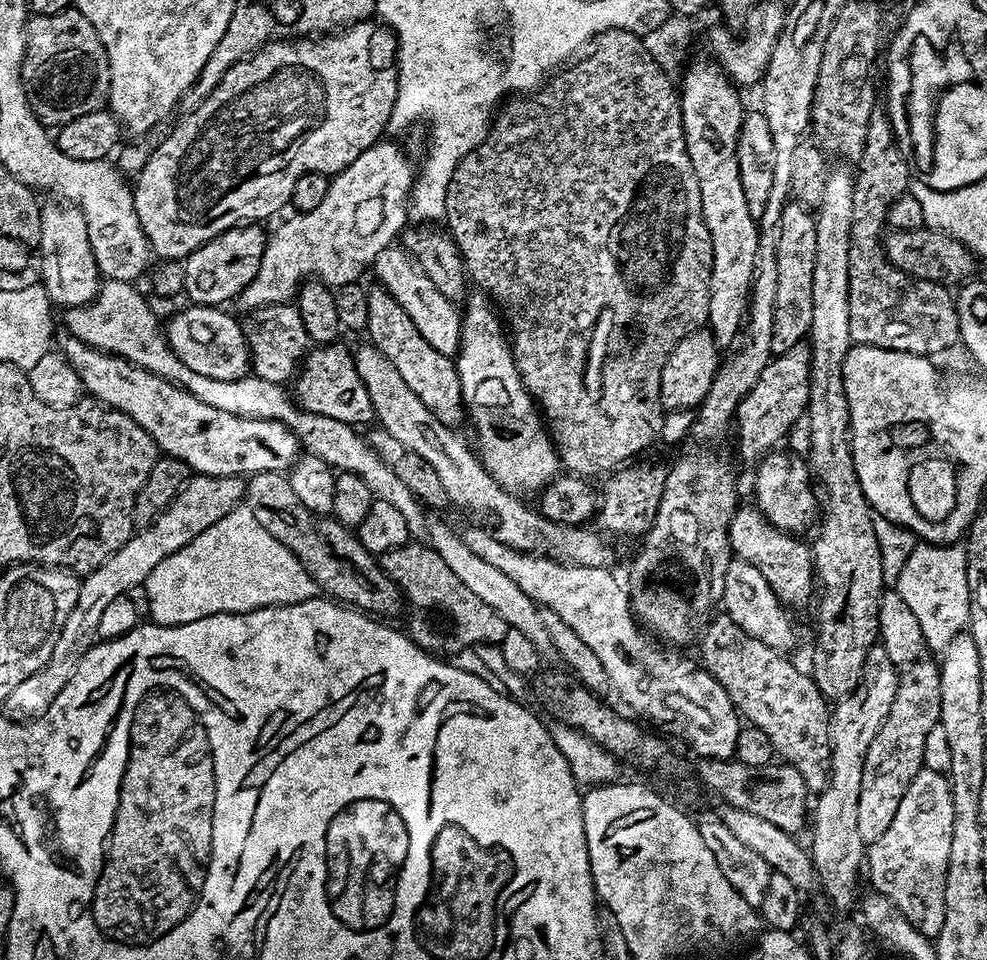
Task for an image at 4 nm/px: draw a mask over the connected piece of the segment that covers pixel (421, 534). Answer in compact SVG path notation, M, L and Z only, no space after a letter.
M299 410L294 413L291 424L288 428L297 433L299 437L312 438L322 445L324 461L331 465L333 469L339 471L357 472L362 476L368 486L372 488L373 495L379 499L391 502L395 508L401 511L406 519L406 526L409 535L418 542L425 541L428 537L429 519L422 514L421 501L415 494L400 480L397 474L382 460L381 456L371 443L364 439L356 432L358 431L353 425L347 422L328 418L322 414L316 414L305 410Z

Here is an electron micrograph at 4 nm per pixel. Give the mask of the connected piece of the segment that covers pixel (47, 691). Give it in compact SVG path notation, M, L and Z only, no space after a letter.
M193 475L162 514L158 514L152 523L133 531L132 537L109 560L102 562L102 566L98 566L96 571L89 573L81 581L77 602L66 619L49 662L8 695L7 707L12 707L17 712L13 712L17 717L35 718L58 698L66 682L74 676L74 670L80 664L81 658L92 647L98 633L104 608L102 597L100 598L100 591L104 588L104 574L118 578L118 581L112 580L108 584L113 595L129 595L133 591L131 588L136 588L139 584L141 587L147 581L158 562L182 550L190 541L198 538L198 534L214 526L214 522L218 522L227 512L237 507L245 496L246 484L239 476Z

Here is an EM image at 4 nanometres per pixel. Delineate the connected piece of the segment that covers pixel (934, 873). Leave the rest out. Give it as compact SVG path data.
M923 767L910 782L898 814L890 822L890 830L882 838L871 841L866 852L866 872L872 875L872 884L879 895L885 896L910 921L922 935L935 938L942 930L944 917L944 891L946 890L946 870L950 866L950 838L954 834L954 798L952 782L945 773Z

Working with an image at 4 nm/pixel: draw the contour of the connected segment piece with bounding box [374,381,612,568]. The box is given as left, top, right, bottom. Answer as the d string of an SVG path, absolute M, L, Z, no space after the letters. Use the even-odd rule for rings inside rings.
M402 382L406 398L402 402L384 402L382 408L374 408L375 419L379 427L389 431L394 438L410 451L417 452L438 472L438 477L453 501L455 499L464 508L473 508L476 512L485 512L496 523L494 534L503 544L510 544L524 552L547 554L559 558L569 565L578 567L608 568L612 560L612 548L603 540L599 531L591 532L588 526L565 526L549 520L543 511L527 508L521 497L515 492L503 488L497 480L485 470L481 457L468 449L468 444L449 425L436 418L423 402L414 394L414 390Z

